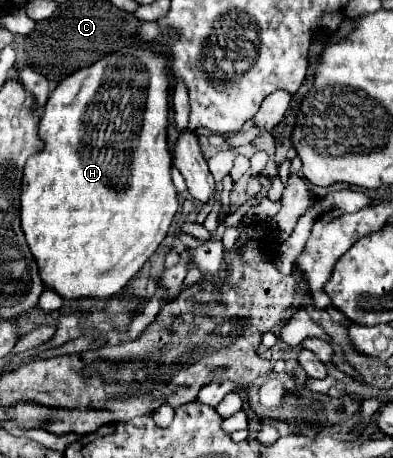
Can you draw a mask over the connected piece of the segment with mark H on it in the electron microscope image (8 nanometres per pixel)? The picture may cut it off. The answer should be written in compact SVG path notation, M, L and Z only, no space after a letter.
M131 44L127 46L127 52L105 54L93 66L75 70L73 74L63 78L55 86L55 90L49 94L49 100L43 108L43 118L39 122L39 136L45 140L45 146L41 152L33 154L25 164L23 188L21 188L21 226L25 232L27 244L37 260L45 286L53 288L63 298L109 298L113 294L119 294L167 236L171 220L179 208L177 190L171 182L171 152L167 144L169 84L171 84L169 64L171 64L171 58L167 56L167 52L143 48L141 44Z

